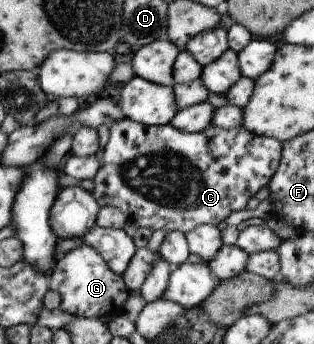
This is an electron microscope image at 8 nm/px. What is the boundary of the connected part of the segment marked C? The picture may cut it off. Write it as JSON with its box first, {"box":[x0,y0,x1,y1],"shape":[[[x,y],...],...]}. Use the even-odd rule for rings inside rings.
{"box":[93,118,282,234],"shape":[[[123,118],[109,126],[107,143],[103,146],[103,166],[93,181],[93,198],[99,207],[119,209],[129,221],[149,230],[179,231],[183,234],[203,225],[217,226],[229,212],[245,208],[247,200],[263,186],[277,168],[282,143],[274,138],[250,133],[243,126],[223,130],[209,125],[203,133],[188,133],[166,125],[142,125]]]}

